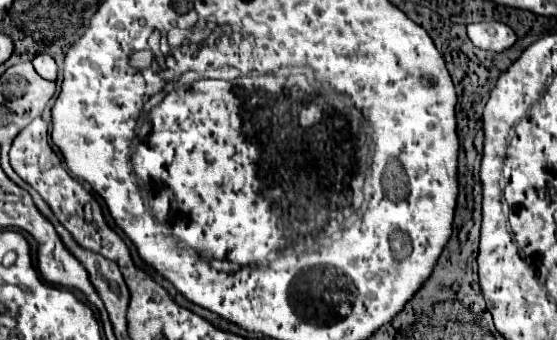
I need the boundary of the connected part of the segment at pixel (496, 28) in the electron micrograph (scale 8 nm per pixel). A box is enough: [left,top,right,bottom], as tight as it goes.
[468,21,516,53]

